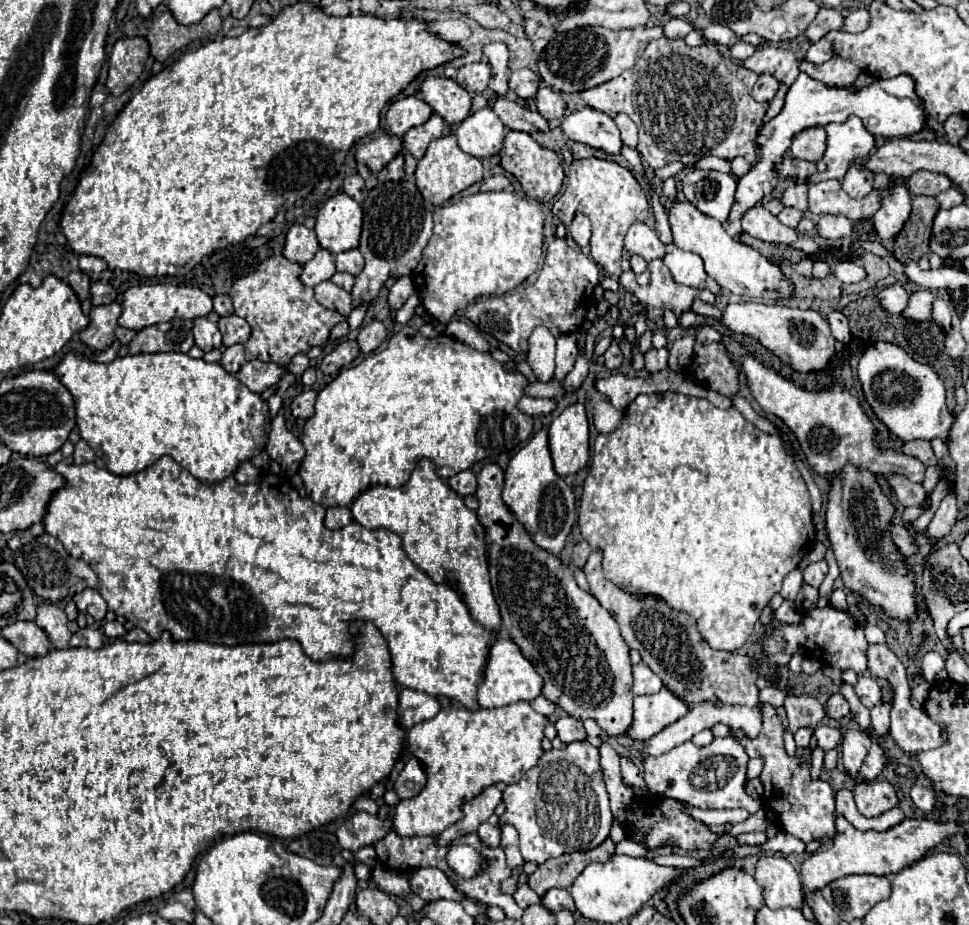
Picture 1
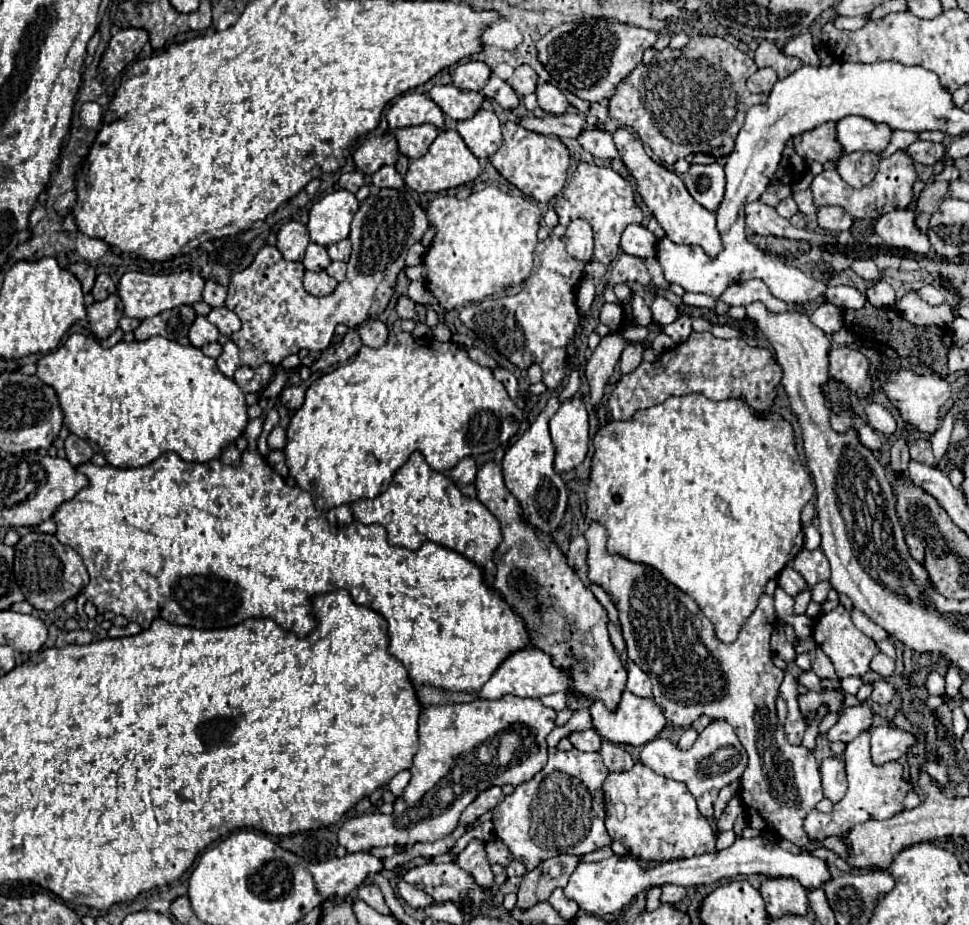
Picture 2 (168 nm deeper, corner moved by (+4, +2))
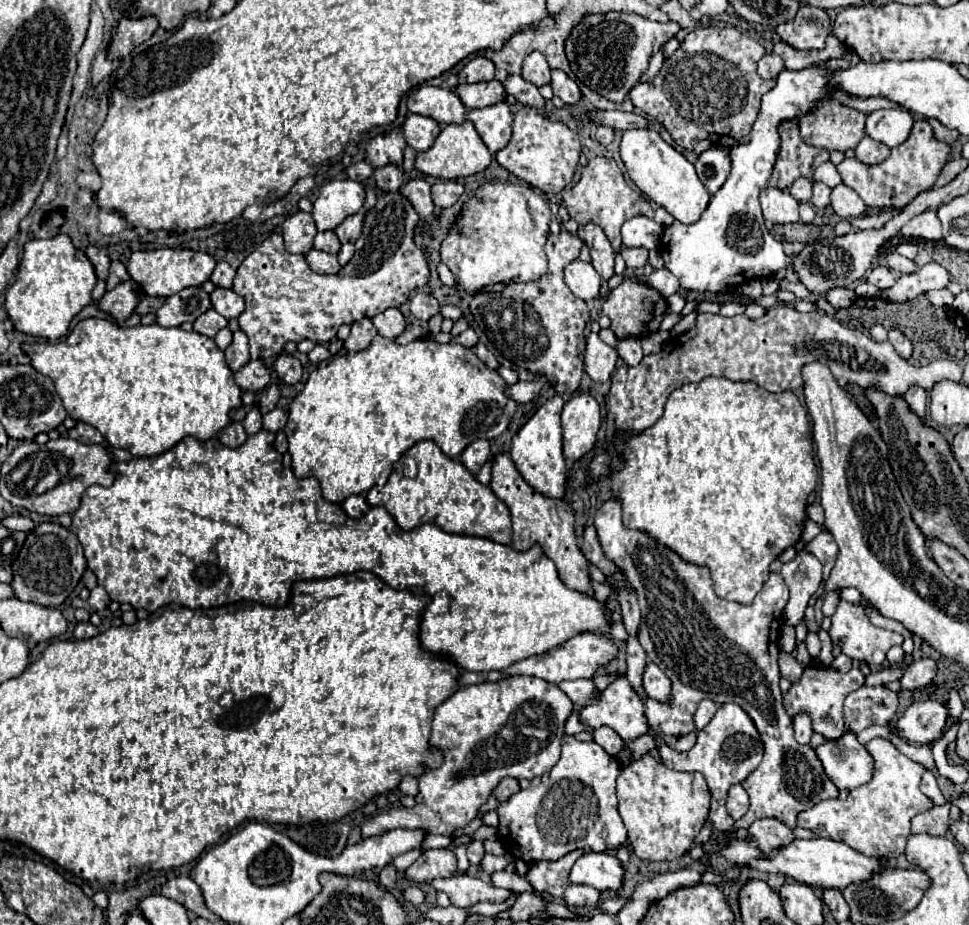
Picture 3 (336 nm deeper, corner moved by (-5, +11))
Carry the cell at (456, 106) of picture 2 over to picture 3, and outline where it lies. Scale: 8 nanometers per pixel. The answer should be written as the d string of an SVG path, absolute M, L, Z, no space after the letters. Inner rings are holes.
M498 80L478 82L478 84L460 84L456 88L456 94L460 96L460 100L464 102L464 106L468 110L504 102L504 92L506 90L504 90L502 82L498 82Z

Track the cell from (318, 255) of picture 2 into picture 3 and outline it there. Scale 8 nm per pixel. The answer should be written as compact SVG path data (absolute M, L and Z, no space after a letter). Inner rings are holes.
M328 230L328 232L318 232L316 238L314 238L314 248L316 250L322 250L322 252L330 252L330 254L338 254L340 250L340 240L338 236Z

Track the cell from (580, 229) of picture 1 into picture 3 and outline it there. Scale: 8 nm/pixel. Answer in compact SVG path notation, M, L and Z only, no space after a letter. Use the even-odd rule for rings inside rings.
M586 224L578 230L578 236L590 248L592 266L596 268L596 272L604 280L610 280L614 276L614 248L610 246L604 232L600 228L596 228L596 224Z

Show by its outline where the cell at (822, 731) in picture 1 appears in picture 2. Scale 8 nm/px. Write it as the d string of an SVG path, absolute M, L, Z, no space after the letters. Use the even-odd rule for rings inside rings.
M855 705L855 707L845 707L841 719L829 729L827 739L829 741L843 741L849 743L853 741L861 731L867 731L871 727L873 711L865 705Z

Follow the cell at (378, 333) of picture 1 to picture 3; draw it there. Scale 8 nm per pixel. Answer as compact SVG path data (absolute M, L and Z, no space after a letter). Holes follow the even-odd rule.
M388 308L372 318L374 326L378 328L378 334L384 338L396 338L404 332L406 320L398 308Z

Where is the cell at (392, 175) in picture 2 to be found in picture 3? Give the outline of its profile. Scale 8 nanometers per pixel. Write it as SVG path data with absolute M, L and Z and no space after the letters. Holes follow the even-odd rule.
M388 164L384 168L376 168L374 170L374 182L376 182L376 188L378 190L384 190L384 192L398 192L404 178L402 178L402 172L398 170L398 166L394 164Z

